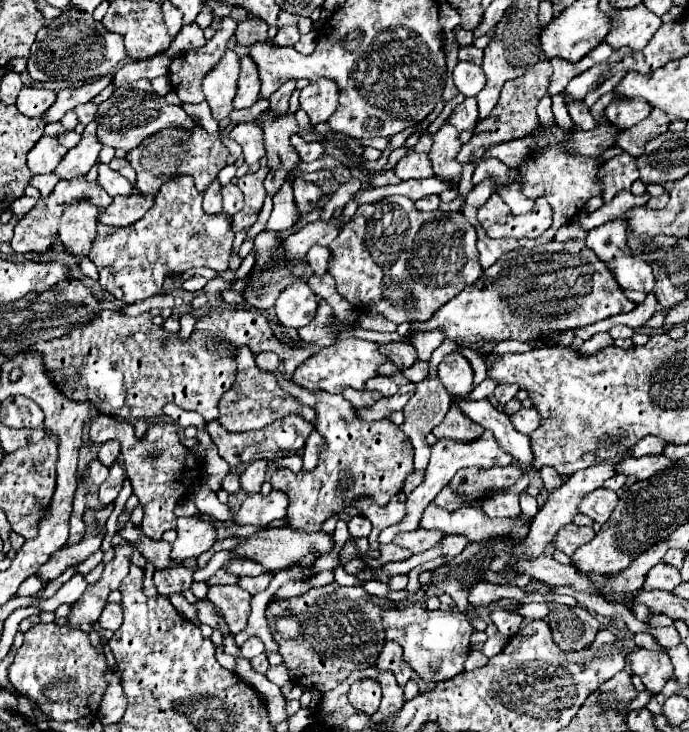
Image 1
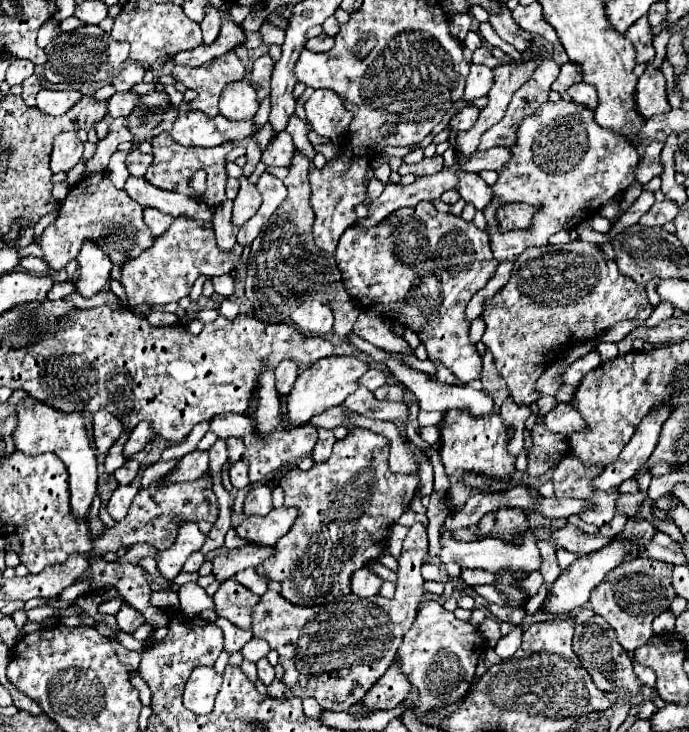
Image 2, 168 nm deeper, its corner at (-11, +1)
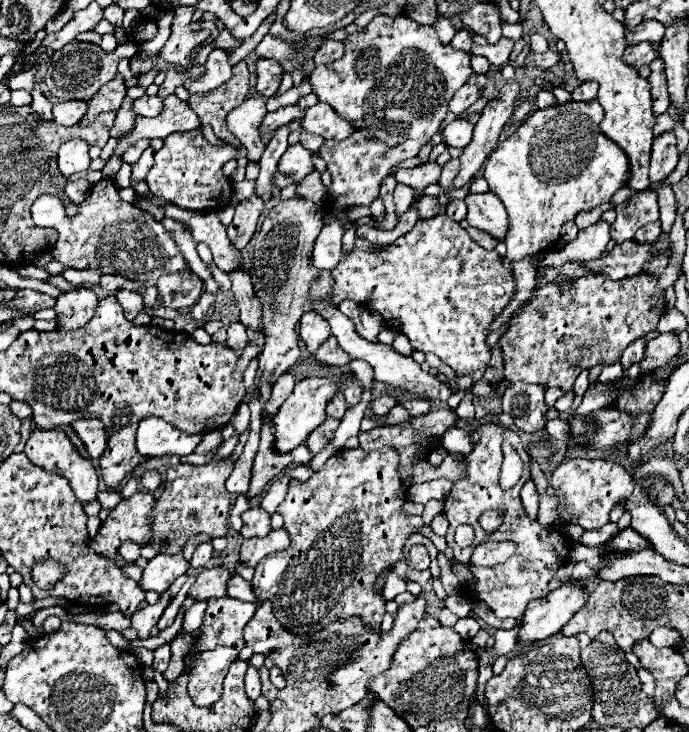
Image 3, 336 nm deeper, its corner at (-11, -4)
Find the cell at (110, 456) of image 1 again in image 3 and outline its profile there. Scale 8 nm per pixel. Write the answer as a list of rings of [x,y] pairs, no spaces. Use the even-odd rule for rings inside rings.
[[[149,417],[139,423],[137,451],[145,457],[161,455],[189,455],[201,443],[203,435],[187,435],[159,417]]]

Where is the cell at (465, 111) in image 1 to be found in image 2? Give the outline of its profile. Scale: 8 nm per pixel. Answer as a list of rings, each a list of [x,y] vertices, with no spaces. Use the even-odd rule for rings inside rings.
[[[467,106],[463,110],[459,110],[451,122],[449,122],[449,128],[455,130],[455,132],[463,132],[463,130],[469,130],[475,122],[477,122],[477,116],[479,116],[479,108],[475,106]]]

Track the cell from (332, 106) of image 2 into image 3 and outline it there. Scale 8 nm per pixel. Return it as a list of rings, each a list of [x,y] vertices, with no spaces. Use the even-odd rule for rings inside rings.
[[[327,103],[309,107],[301,119],[305,131],[321,135],[323,139],[347,139],[353,133],[353,125],[341,119]]]

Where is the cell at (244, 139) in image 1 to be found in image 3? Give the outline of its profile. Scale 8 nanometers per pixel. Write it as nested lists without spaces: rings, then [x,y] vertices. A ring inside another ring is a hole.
[[[295,143],[295,145],[289,145],[287,151],[281,155],[279,159],[279,167],[277,167],[281,173],[301,181],[307,173],[311,173],[315,167],[311,163],[311,151],[307,151],[301,143]]]

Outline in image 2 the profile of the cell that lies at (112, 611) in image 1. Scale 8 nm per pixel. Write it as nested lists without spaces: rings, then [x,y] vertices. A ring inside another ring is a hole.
[[[123,606],[123,608],[119,610],[119,614],[117,614],[117,626],[119,626],[123,632],[133,634],[141,624],[145,624],[143,614],[137,612],[135,608],[131,608],[131,606]]]

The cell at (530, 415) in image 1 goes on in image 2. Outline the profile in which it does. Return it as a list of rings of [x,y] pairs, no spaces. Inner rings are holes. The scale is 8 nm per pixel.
[[[559,404],[553,412],[543,416],[543,422],[551,432],[559,432],[565,436],[571,436],[587,428],[587,422],[579,416],[579,412],[575,408],[569,408],[567,404]]]

